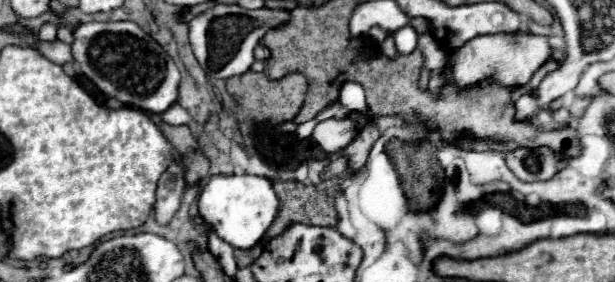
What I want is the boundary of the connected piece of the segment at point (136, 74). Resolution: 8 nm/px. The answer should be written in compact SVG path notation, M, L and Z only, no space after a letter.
M110 21L110 23L78 23L72 29L74 41L70 45L74 63L80 65L82 73L94 81L94 85L105 95L116 97L120 103L138 107L150 113L164 113L178 97L180 71L172 57L136 23L132 21Z

